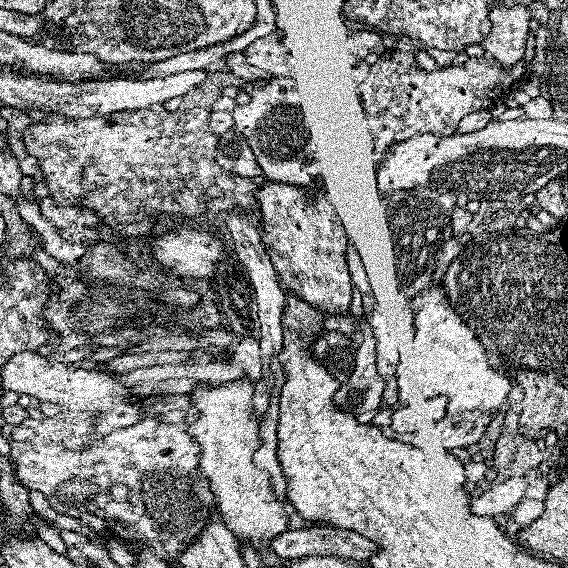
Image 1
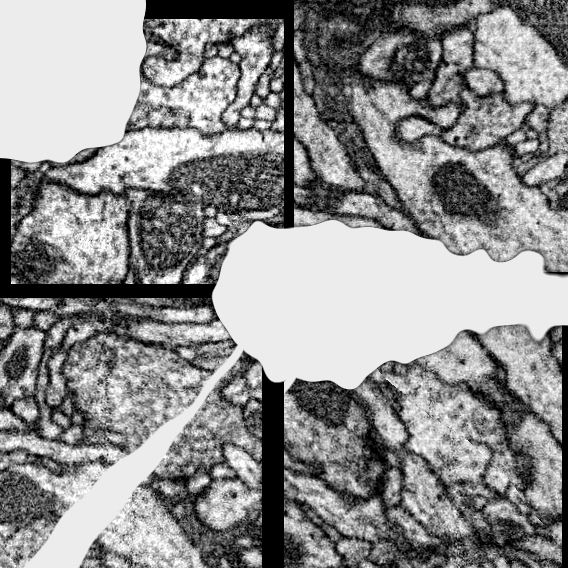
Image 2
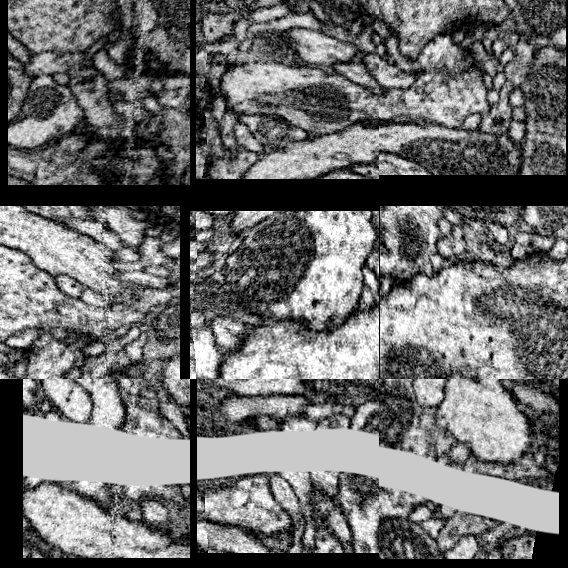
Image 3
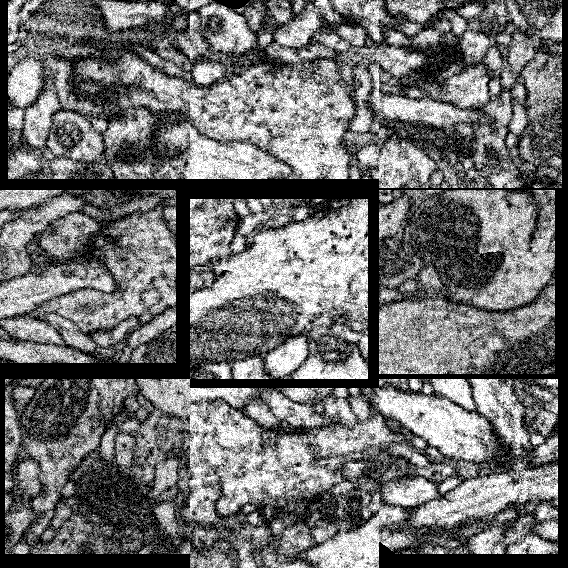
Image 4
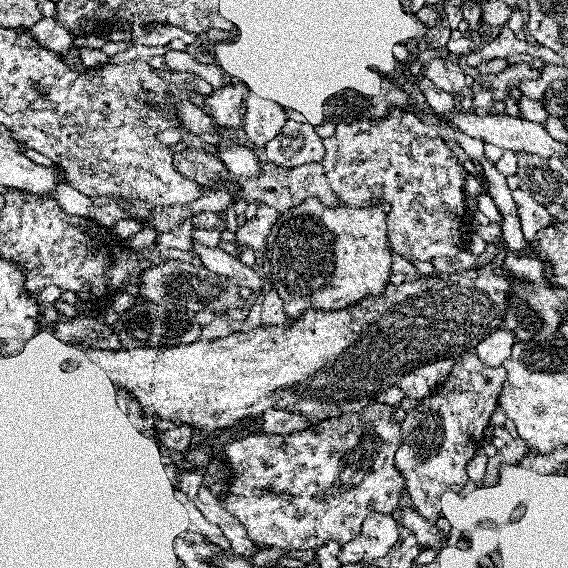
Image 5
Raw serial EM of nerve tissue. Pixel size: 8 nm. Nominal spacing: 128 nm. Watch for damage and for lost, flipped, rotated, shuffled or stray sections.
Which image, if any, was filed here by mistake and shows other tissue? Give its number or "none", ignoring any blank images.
none

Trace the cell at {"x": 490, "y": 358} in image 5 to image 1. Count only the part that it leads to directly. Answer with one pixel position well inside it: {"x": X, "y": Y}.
{"x": 408, "y": 420}

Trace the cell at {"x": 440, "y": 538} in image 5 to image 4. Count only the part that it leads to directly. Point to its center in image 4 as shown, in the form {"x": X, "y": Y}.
{"x": 28, "y": 473}

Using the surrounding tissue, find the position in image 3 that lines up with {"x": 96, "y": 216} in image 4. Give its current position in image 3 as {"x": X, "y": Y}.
{"x": 261, "y": 405}

